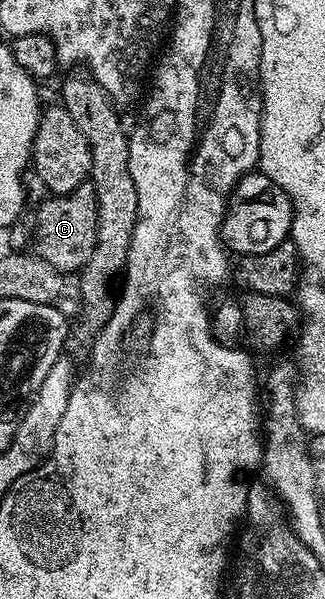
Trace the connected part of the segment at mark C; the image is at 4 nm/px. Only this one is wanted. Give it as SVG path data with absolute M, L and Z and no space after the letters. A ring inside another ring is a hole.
M88 183L66 195L48 196L38 209L39 217L34 218L34 256L66 273L83 270L89 263L93 255L93 247L97 243L99 208L95 198L95 186Z

